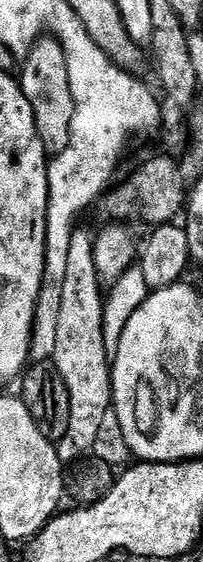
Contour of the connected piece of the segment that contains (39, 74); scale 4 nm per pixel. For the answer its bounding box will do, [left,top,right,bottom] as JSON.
[21,41,75,155]

